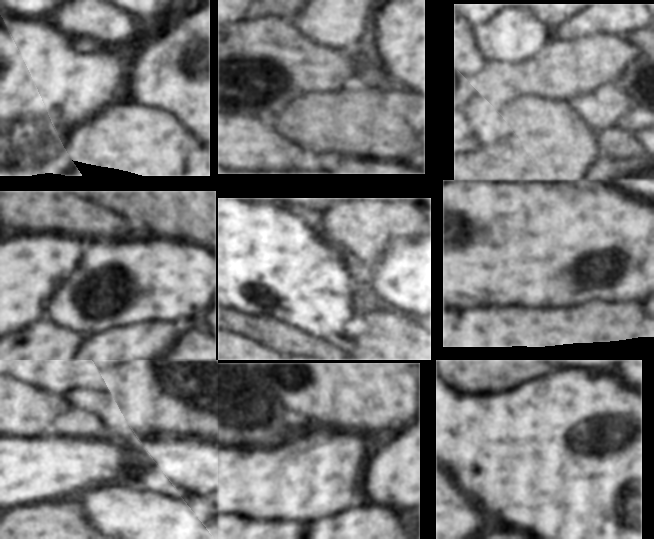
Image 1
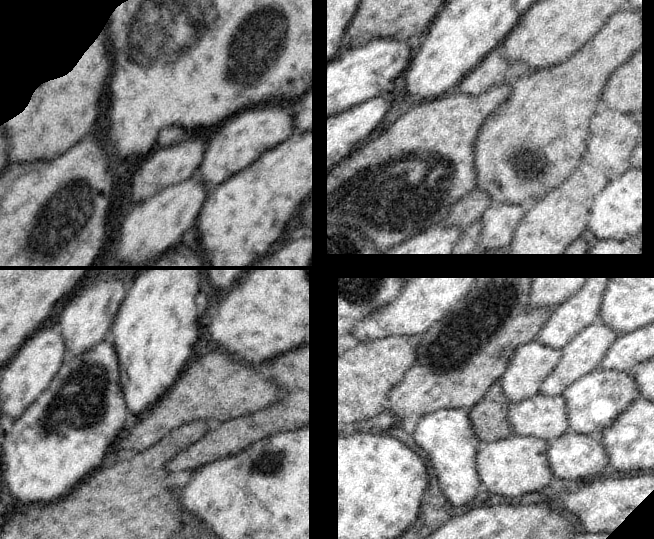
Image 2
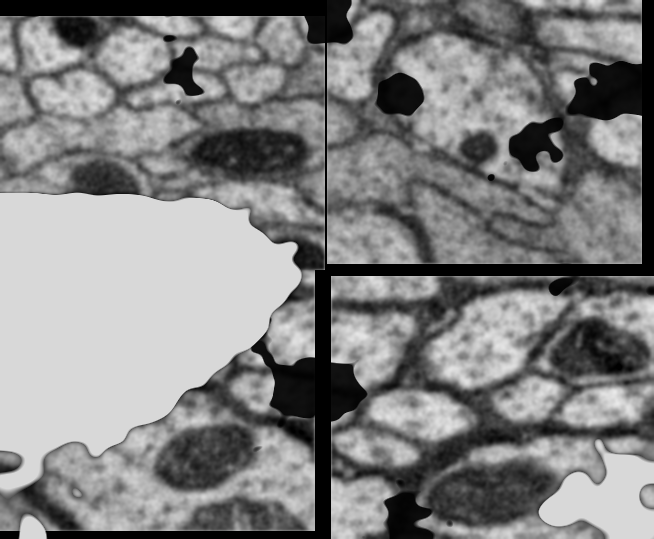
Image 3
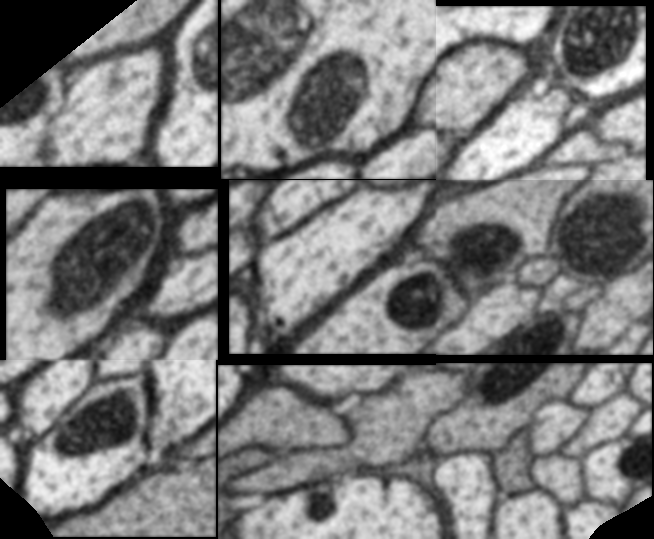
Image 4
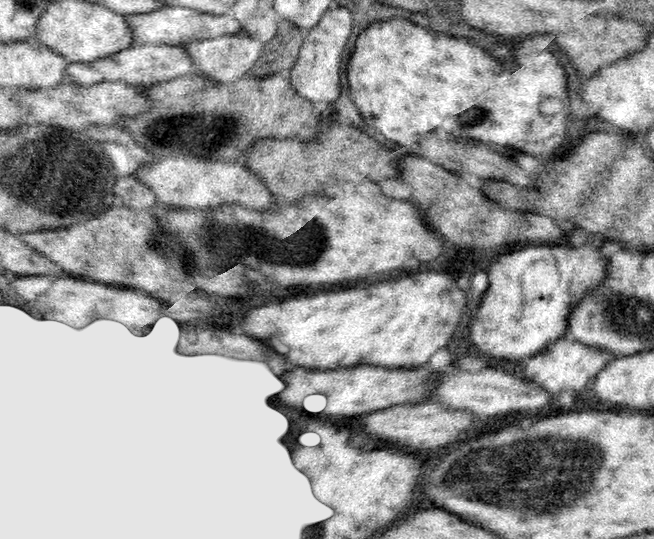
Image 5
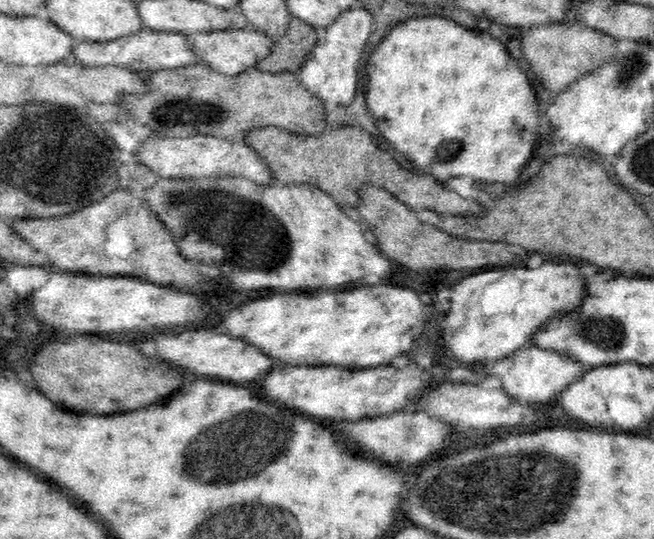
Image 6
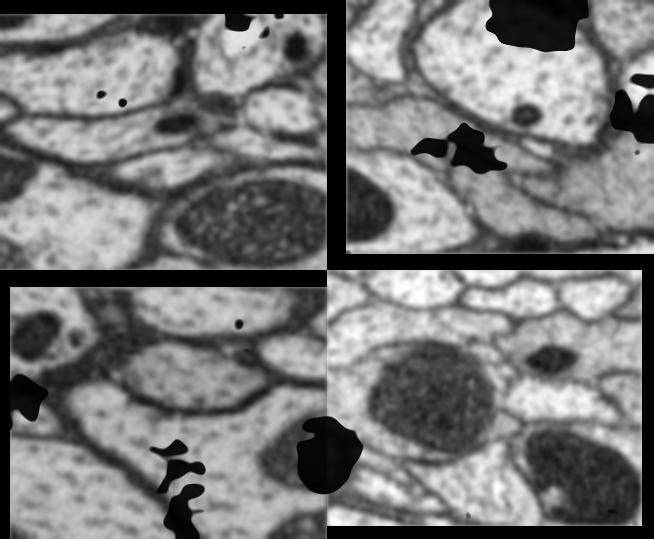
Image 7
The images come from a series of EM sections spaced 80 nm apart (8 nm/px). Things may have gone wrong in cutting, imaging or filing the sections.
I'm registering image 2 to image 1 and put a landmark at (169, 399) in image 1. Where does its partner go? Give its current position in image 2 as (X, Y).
(407, 148)

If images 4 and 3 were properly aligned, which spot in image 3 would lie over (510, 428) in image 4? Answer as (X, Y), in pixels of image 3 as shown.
(284, 105)

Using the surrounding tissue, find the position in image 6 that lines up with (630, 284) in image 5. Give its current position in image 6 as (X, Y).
(585, 304)

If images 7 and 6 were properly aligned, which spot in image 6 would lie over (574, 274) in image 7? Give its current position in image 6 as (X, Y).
(203, 23)

